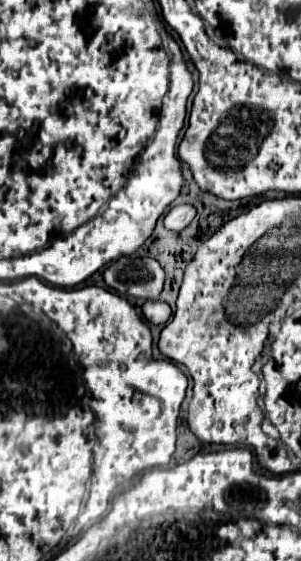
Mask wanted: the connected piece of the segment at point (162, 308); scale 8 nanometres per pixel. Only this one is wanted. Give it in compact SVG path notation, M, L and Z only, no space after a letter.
M147 301L143 305L143 315L149 323L155 323L155 325L167 323L171 317L171 307L163 301Z

